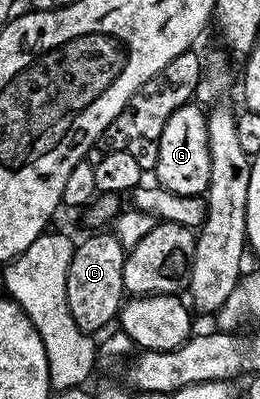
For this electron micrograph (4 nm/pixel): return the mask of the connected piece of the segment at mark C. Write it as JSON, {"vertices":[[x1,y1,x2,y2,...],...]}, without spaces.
{"vertices":[[93,231,86,241,76,242,66,271,67,304,75,323,85,333,97,335,104,325,114,324,126,300,123,263,127,249,112,231]]}

